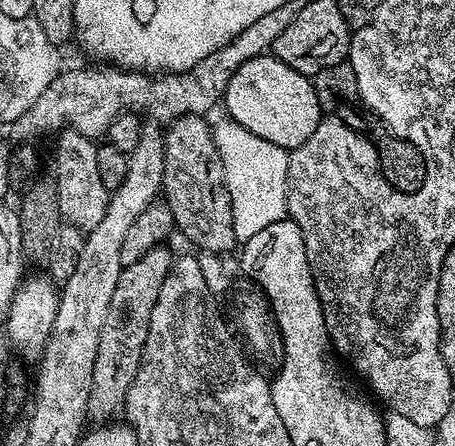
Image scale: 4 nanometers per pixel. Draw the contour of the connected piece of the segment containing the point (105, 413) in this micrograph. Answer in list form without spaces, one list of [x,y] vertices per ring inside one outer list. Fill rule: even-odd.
[[[162,246],[147,250],[139,262],[124,265],[119,274],[119,286],[111,294],[111,306],[103,322],[103,334],[99,334],[99,350],[95,358],[95,370],[91,374],[91,394],[87,398],[87,417],[94,425],[100,426],[112,421],[113,416],[125,407],[127,390],[135,382],[135,374],[141,365],[143,350],[147,342],[147,326],[151,326],[151,310],[163,290],[163,282],[173,269],[174,253]]]

